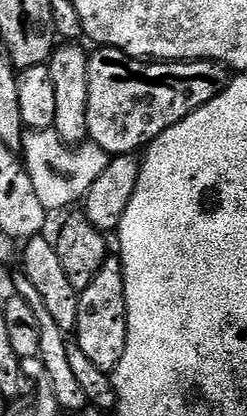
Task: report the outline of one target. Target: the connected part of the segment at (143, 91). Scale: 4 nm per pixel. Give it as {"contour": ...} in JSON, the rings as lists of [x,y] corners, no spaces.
{"contour":[[[95,48],[88,63],[89,140],[111,155],[137,154],[141,145],[149,146],[168,127],[216,99],[231,76],[231,70],[216,61],[156,61],[130,57],[119,49]]]}

